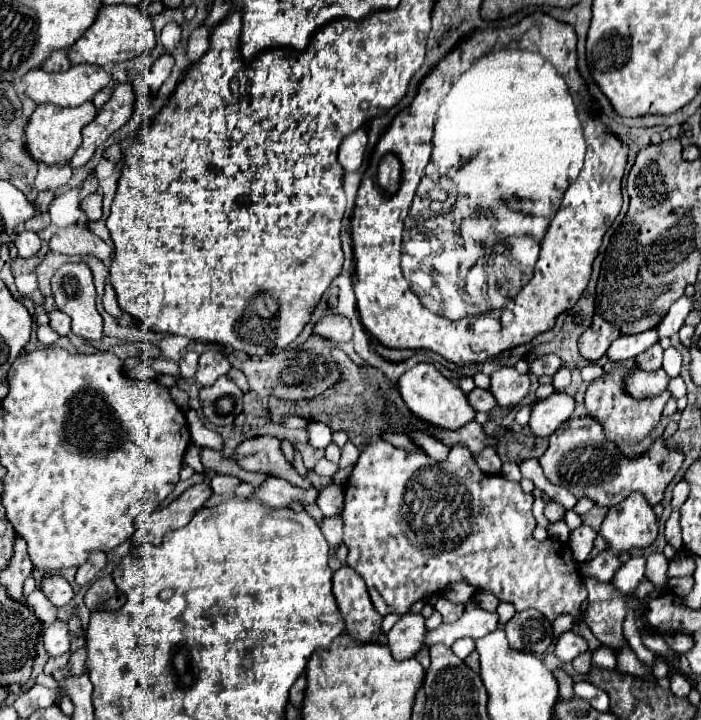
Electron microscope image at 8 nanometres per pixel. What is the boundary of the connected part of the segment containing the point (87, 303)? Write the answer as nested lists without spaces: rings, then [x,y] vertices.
[[[64,264],[52,278],[52,292],[58,310],[66,312],[72,318],[72,332],[84,340],[102,338],[102,316],[96,310],[96,290],[92,284],[92,272],[86,264]]]

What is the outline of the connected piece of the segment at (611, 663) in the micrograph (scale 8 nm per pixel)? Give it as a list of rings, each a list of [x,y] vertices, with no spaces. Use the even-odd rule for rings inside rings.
[[[602,646],[602,648],[598,648],[598,650],[594,652],[592,664],[594,664],[594,662],[596,662],[596,666],[602,666],[602,668],[616,668],[616,654],[614,654],[610,648]]]

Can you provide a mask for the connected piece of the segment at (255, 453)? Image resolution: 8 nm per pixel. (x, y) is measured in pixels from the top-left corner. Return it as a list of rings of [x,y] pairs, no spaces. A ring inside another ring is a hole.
[[[256,436],[244,440],[236,450],[236,462],[240,468],[250,472],[268,472],[274,476],[282,476],[290,483],[303,489],[309,489],[312,484],[301,477],[284,458],[280,450],[280,440],[274,436]]]

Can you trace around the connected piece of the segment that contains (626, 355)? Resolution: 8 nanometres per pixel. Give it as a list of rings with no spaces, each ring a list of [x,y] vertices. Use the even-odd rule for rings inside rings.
[[[648,330],[648,332],[642,332],[638,336],[624,336],[624,338],[618,338],[610,344],[606,356],[612,362],[624,362],[624,360],[630,360],[630,358],[638,356],[640,352],[644,352],[646,348],[650,348],[656,342],[658,342],[658,332],[656,330]]]

